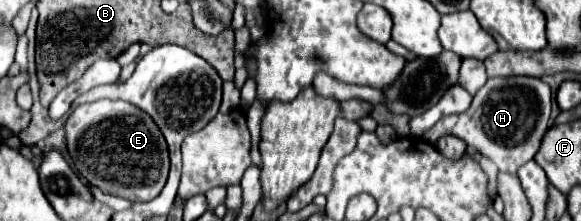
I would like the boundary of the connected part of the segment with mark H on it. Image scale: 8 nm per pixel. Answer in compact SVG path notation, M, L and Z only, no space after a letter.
M492 77L474 95L468 111L442 117L424 133L428 143L436 143L442 135L456 135L468 145L490 157L500 171L516 173L520 165L530 161L548 129L552 93L550 87L536 77Z

